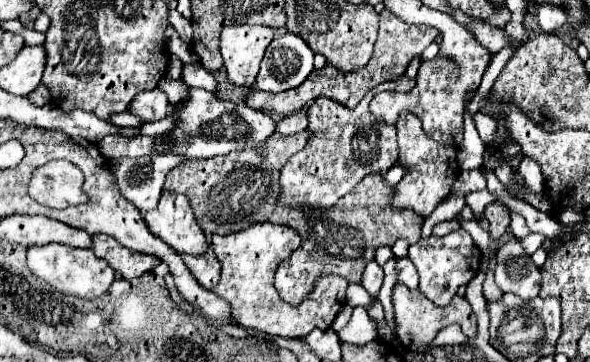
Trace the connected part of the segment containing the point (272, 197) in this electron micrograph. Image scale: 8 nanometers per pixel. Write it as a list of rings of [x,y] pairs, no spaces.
[[[302,130],[298,134],[284,136],[280,132],[274,132],[266,142],[262,142],[258,148],[248,148],[240,152],[230,152],[226,156],[216,156],[216,158],[206,158],[206,160],[188,160],[184,166],[178,166],[178,170],[170,170],[166,176],[164,190],[170,192],[180,192],[190,198],[190,206],[196,214],[196,222],[206,234],[232,234],[242,228],[248,228],[256,222],[270,222],[270,224],[282,224],[298,230],[302,238],[302,246],[292,254],[290,260],[282,262],[276,274],[276,290],[280,296],[292,304],[298,306],[312,290],[312,284],[326,274],[338,274],[346,278],[348,282],[360,282],[362,280],[362,270],[366,268],[366,262],[374,258],[374,252],[378,246],[392,246],[398,238],[406,238],[410,244],[420,240],[420,228],[424,220],[414,212],[414,210],[398,210],[392,206],[392,196],[394,196],[394,186],[388,186],[382,178],[382,174],[368,174],[354,186],[350,194],[340,198],[334,206],[330,208],[298,208],[298,206],[282,206],[278,202],[280,196],[280,170],[282,166],[297,152],[302,150],[308,144],[310,132]]]

